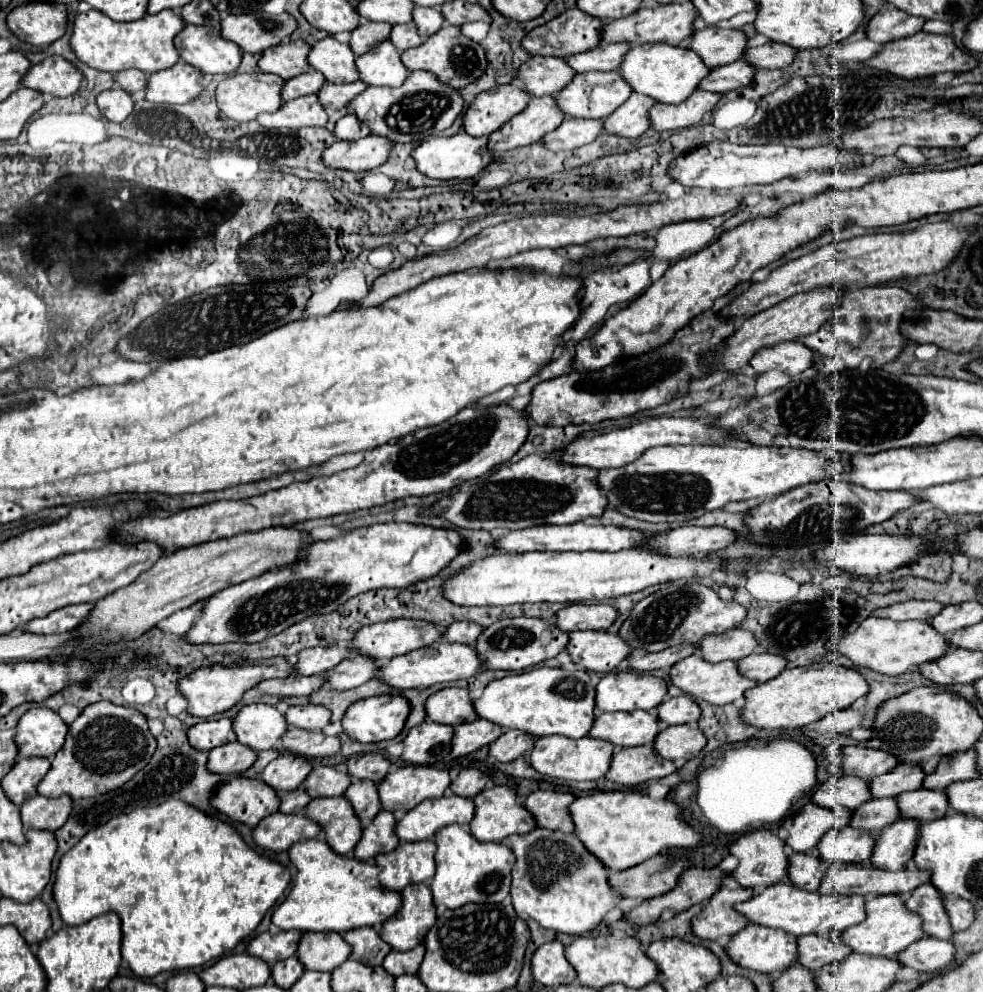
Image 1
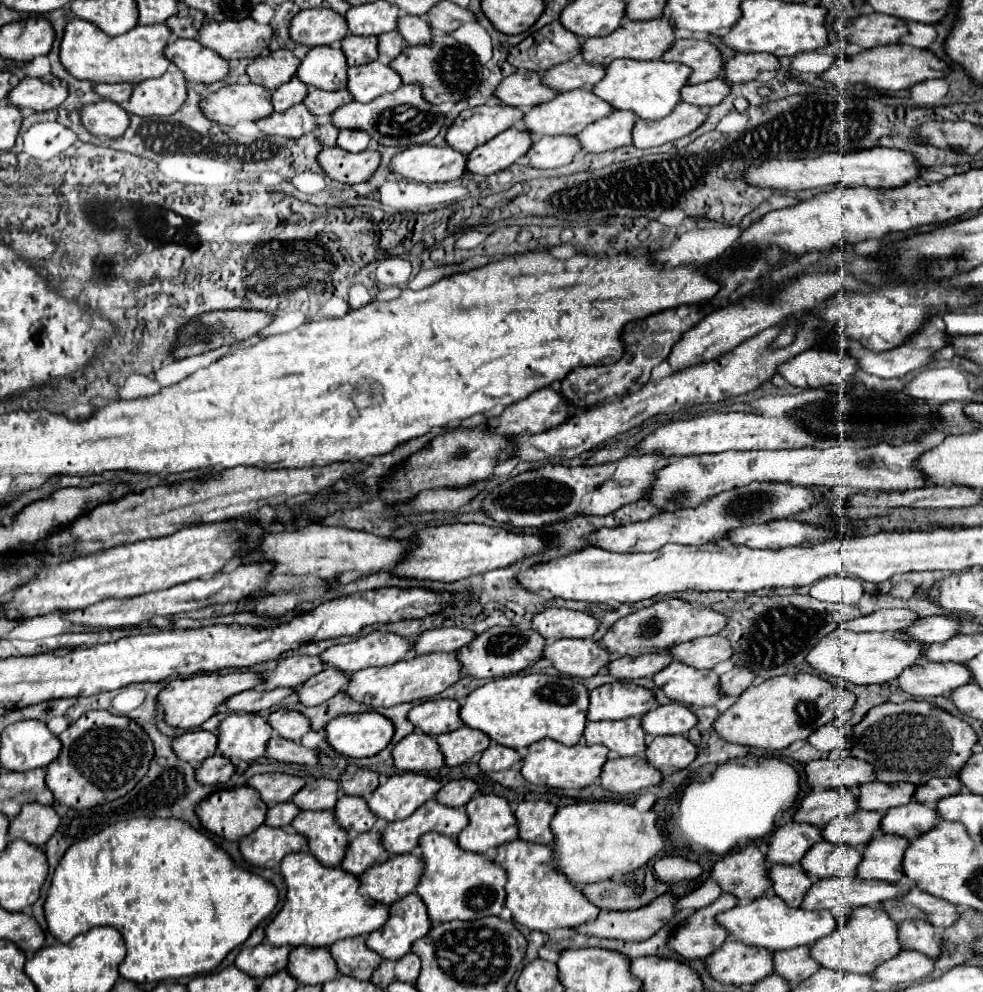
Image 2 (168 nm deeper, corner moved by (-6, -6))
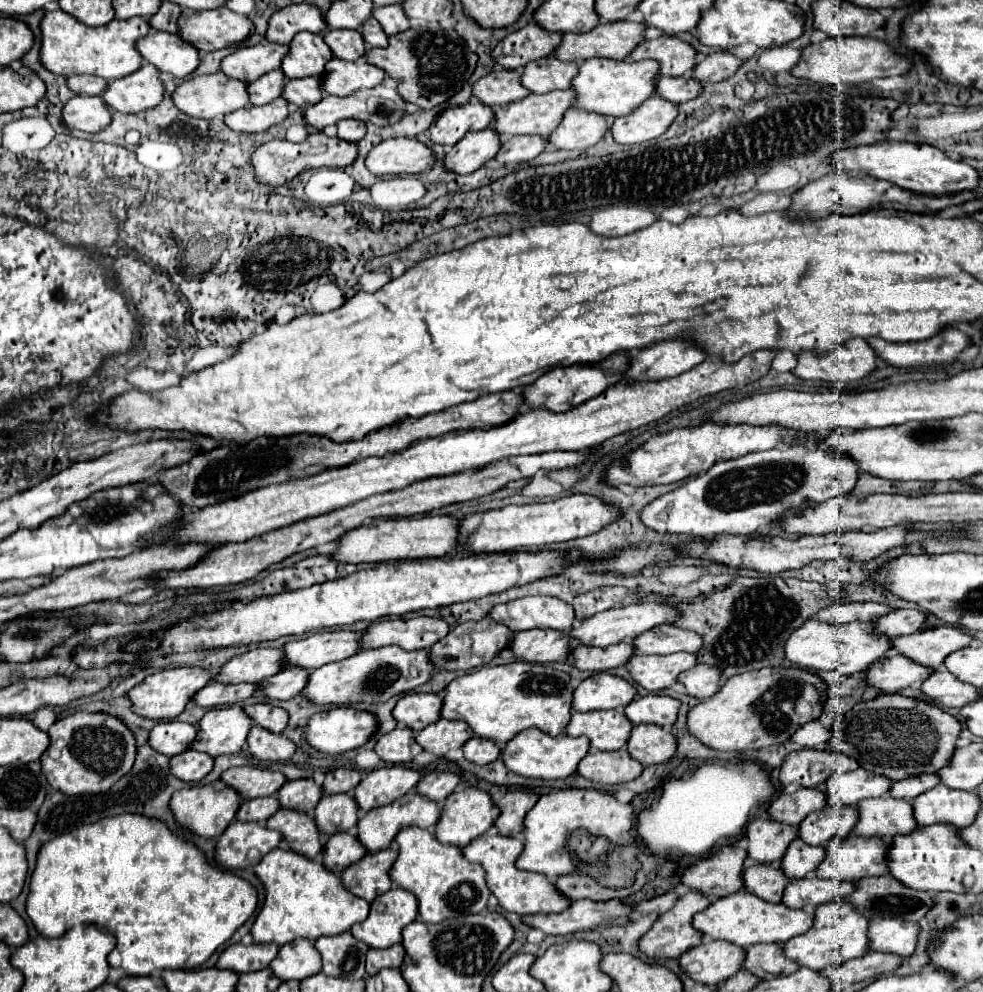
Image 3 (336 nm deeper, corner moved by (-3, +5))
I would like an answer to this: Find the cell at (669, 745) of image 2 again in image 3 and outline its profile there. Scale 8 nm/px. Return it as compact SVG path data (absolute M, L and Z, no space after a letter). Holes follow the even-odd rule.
M639 724L633 728L631 738L627 742L629 754L639 760L643 766L663 764L677 752L675 736L655 724Z

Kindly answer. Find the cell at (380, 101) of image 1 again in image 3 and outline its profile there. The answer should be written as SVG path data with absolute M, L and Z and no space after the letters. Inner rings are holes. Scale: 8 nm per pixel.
M385 78L379 86L375 88L361 88L351 96L339 98L339 96L325 96L319 104L311 106L305 110L305 120L309 126L323 130L329 124L337 124L339 120L345 118L355 118L361 122L371 122L377 126L389 126L389 124L397 124L399 120L403 120L403 116L407 116L405 112L407 102L401 100L399 92L397 92L397 80L393 78Z

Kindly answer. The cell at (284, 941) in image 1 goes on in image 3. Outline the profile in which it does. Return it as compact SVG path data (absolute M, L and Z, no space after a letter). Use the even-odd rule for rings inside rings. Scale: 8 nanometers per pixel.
M231 944L223 950L219 956L217 968L227 968L237 974L263 970L271 964L271 960L277 956L279 946L277 944Z

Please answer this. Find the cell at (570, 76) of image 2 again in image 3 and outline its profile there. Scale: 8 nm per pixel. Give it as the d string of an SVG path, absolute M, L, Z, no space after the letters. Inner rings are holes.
M555 54L549 58L535 60L525 66L521 84L535 94L545 94L551 90L565 90L577 74L577 62L563 62Z

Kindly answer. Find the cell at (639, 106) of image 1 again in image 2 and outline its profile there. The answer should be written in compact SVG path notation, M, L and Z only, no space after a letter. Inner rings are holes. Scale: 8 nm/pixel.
M614 111L590 123L576 135L576 139L586 153L606 153L632 143L632 121L636 119L632 119L632 115L626 111Z

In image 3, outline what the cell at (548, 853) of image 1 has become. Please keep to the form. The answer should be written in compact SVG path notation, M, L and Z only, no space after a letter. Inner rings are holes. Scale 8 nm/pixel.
M497 832L483 834L475 838L469 846L463 848L463 856L471 862L479 862L487 872L487 886L497 896L499 906L507 912L515 912L519 916L531 916L531 914L551 914L551 912L563 912L569 908L571 900L565 900L565 896L557 896L557 888L553 888L553 882L547 876L541 876L537 872L521 872L515 862L517 856L521 856L523 840L521 838L507 838Z

